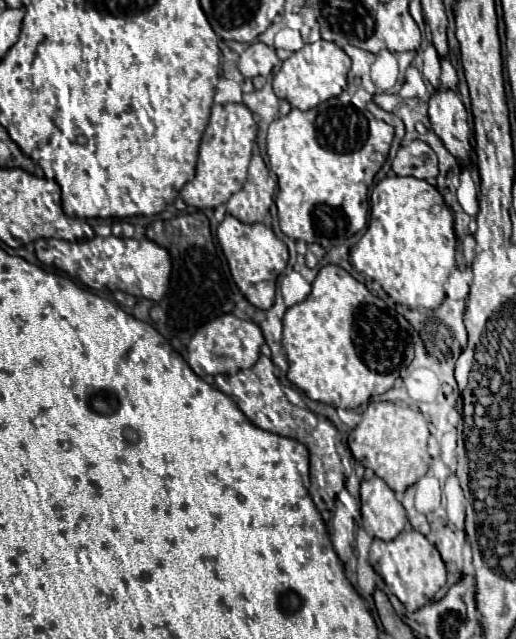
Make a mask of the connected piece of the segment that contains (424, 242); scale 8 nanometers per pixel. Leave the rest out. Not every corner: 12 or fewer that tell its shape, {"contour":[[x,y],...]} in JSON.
{"contour":[[414,176],[380,180],[350,250],[408,308],[438,308],[452,212]]}

